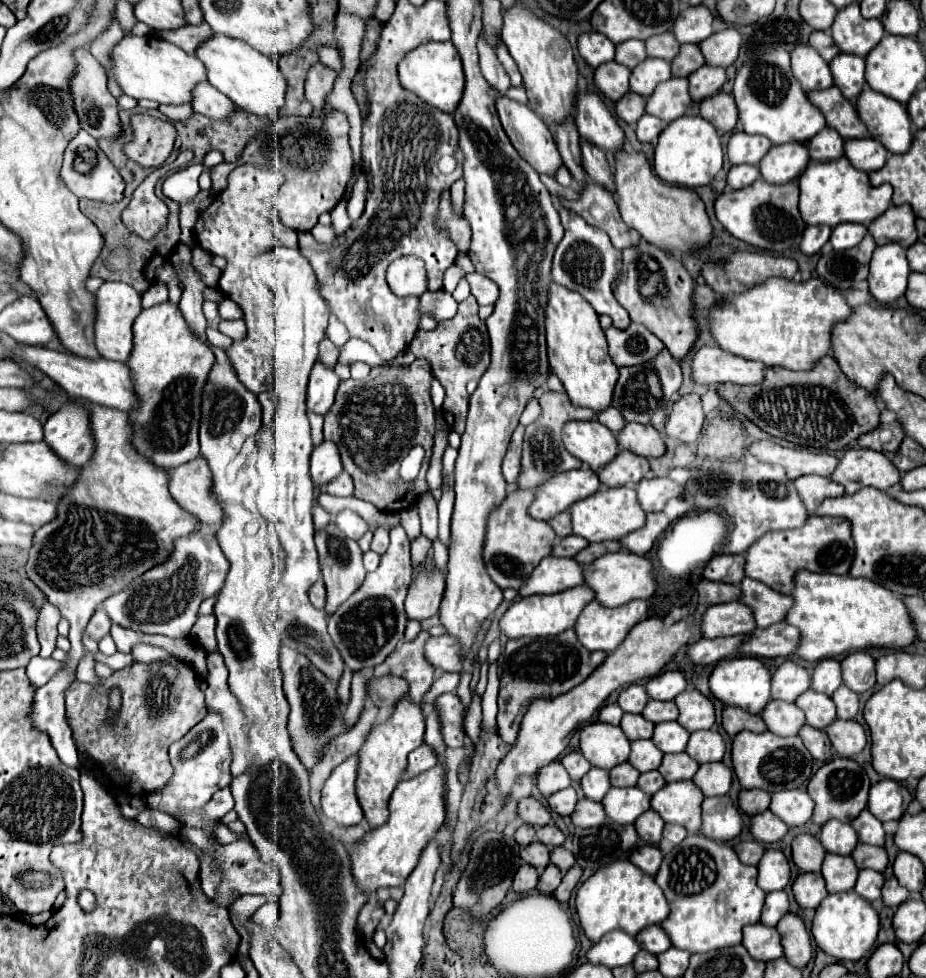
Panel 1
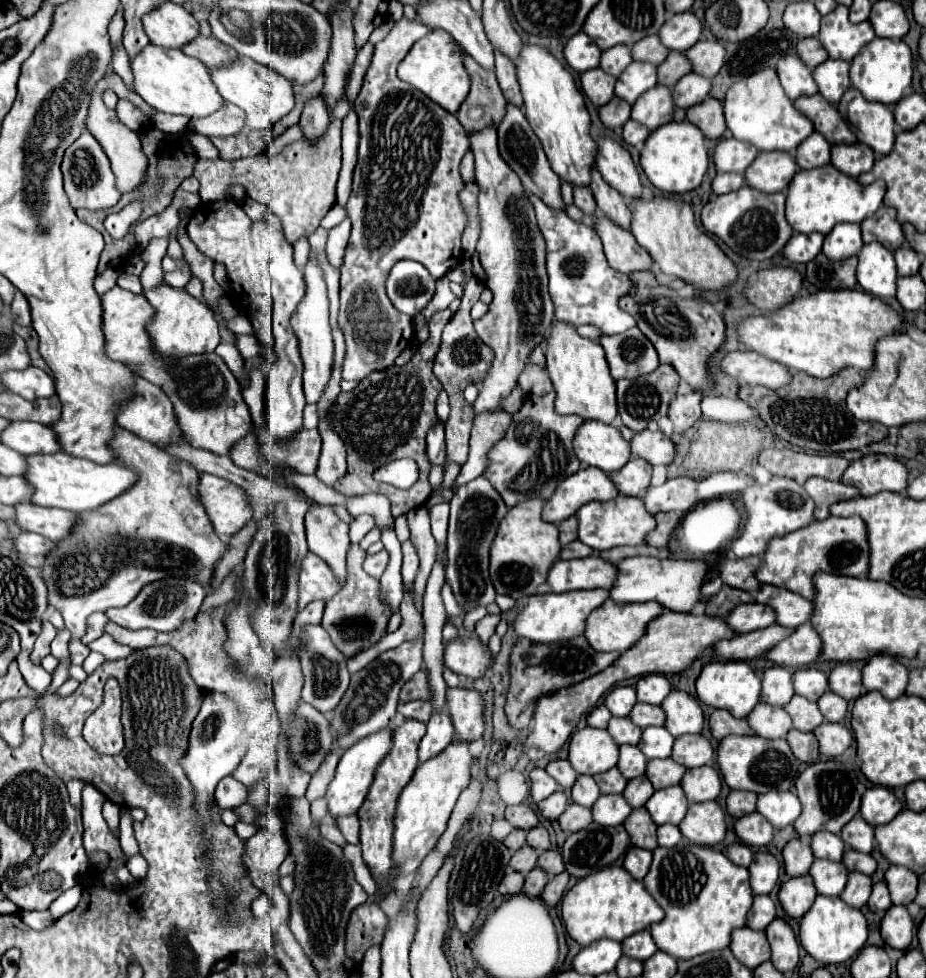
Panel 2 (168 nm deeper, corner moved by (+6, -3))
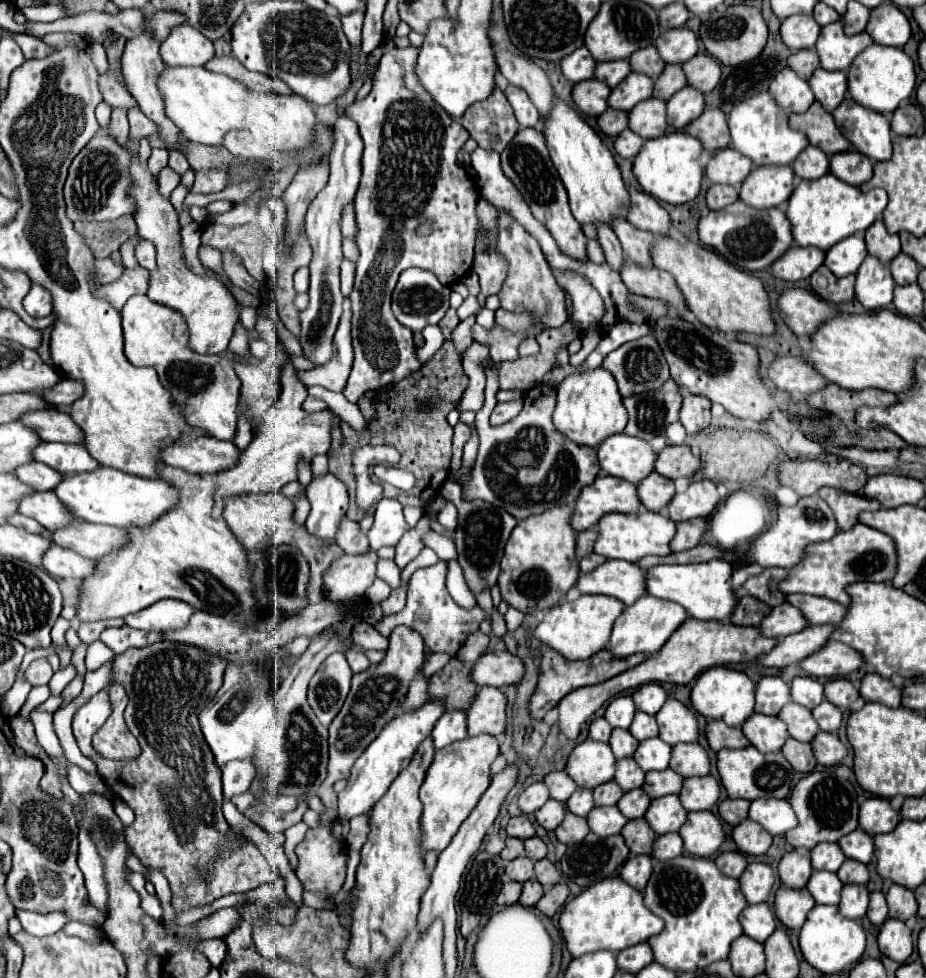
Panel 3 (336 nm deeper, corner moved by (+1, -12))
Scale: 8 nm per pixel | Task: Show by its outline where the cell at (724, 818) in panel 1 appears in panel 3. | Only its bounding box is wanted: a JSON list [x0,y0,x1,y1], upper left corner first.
[680,812,726,858]

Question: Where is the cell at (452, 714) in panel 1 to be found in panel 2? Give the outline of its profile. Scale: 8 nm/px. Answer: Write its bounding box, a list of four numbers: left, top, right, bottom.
[447,689,485,741]

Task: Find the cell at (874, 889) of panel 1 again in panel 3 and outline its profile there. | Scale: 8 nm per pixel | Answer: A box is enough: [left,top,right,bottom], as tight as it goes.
[838,884,870,920]

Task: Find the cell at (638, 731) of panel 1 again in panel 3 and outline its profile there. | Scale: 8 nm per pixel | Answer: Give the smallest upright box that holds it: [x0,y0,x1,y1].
[610,728,638,758]

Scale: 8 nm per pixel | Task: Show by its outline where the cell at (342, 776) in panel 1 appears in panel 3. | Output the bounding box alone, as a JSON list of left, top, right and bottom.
[338,702,444,820]

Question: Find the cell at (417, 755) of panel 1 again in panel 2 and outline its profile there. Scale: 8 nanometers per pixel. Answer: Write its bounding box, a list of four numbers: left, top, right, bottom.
[419,713,453,763]

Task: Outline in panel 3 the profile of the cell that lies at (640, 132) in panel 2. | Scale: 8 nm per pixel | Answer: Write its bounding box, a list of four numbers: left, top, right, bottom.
[614,130,644,160]

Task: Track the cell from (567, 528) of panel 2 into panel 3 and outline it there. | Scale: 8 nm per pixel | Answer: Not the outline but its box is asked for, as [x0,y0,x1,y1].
[576,528,596,558]

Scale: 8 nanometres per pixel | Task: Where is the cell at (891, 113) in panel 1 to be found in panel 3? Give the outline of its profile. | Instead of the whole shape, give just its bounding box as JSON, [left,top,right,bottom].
[832,98,892,160]

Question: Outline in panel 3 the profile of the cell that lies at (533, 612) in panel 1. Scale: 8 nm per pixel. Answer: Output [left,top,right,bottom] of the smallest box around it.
[534,596,624,660]

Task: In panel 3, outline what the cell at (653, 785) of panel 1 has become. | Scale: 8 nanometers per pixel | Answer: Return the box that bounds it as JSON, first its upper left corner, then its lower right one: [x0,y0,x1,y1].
[618,788,650,820]

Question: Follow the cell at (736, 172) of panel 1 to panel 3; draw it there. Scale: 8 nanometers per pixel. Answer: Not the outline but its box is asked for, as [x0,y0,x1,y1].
[706,184,740,210]

